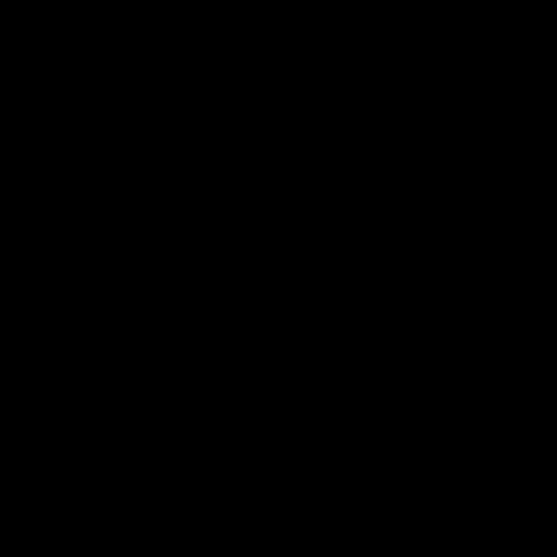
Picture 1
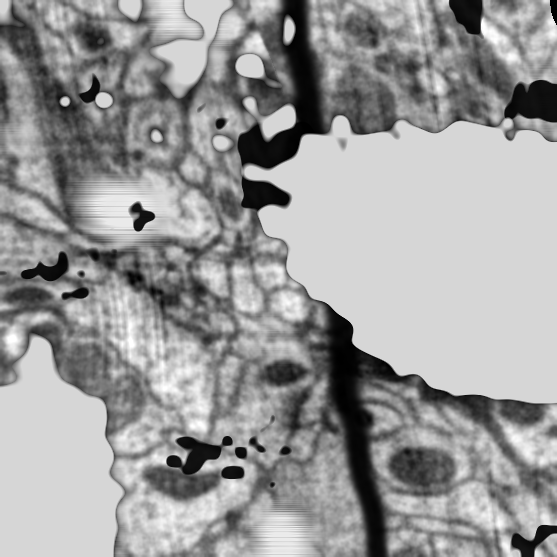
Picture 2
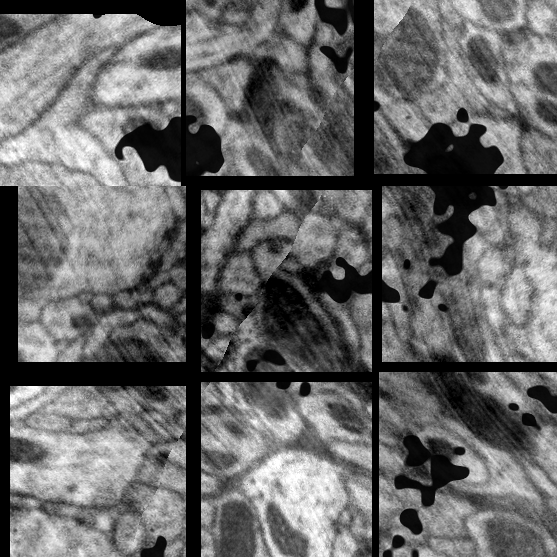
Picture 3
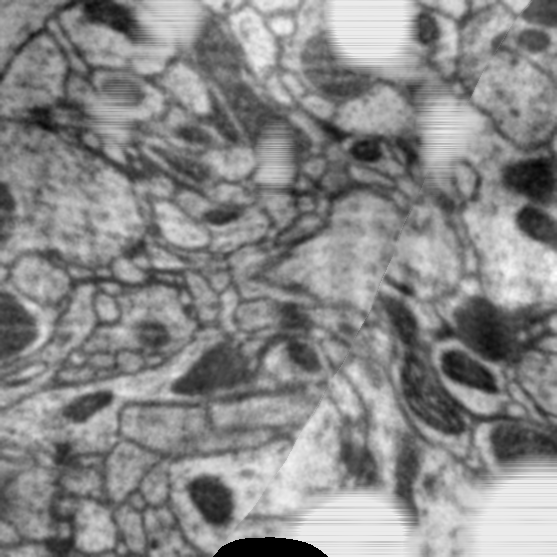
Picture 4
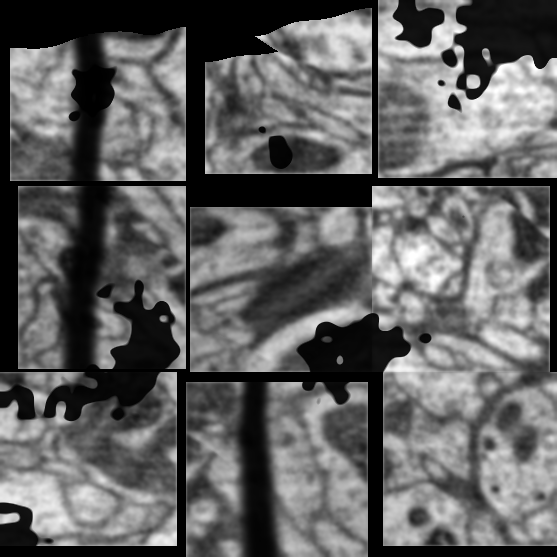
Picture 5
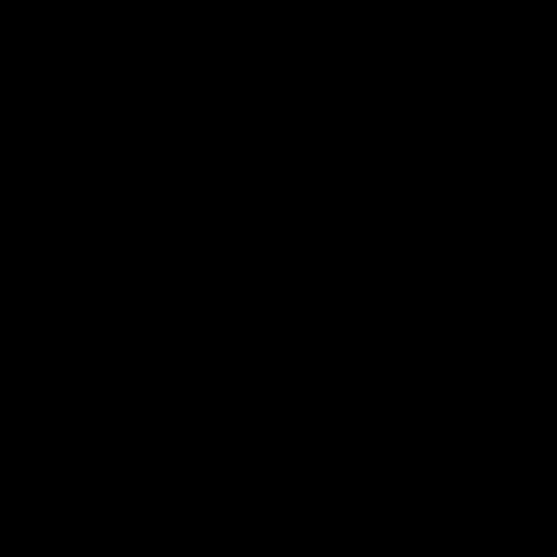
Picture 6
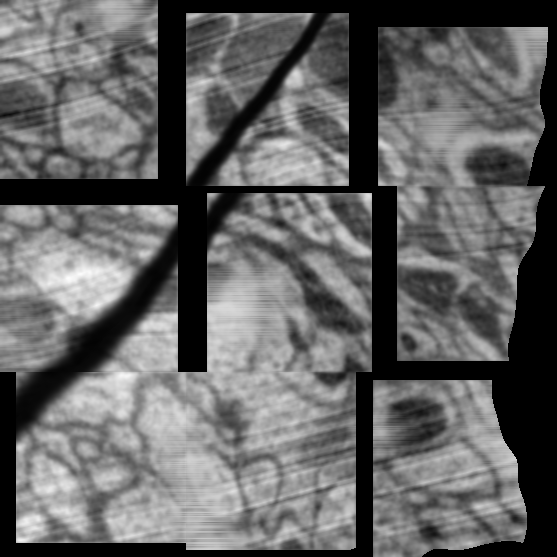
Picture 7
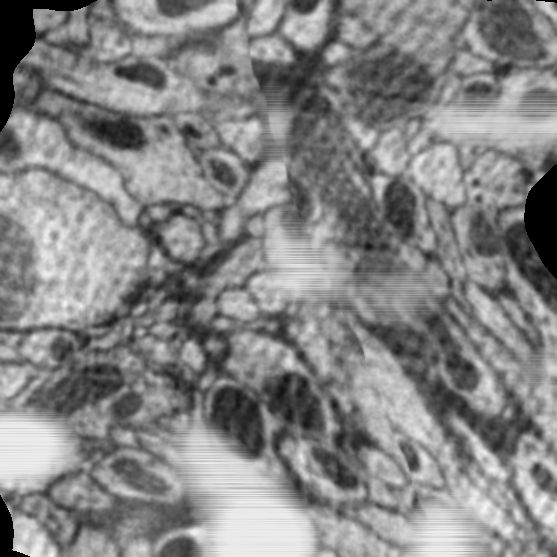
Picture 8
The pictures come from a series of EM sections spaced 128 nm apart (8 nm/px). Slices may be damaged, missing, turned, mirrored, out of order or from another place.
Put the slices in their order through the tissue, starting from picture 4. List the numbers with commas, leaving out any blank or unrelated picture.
4, 3, 8, 5, 7, 2

